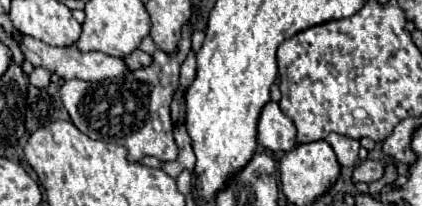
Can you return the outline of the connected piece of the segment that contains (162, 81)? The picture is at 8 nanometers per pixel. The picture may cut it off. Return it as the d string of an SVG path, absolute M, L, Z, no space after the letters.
M191 26L183 28L183 40L177 48L177 54L163 54L157 50L151 56L151 64L133 72L125 72L121 78L105 78L99 82L85 82L85 80L67 80L61 86L61 102L67 108L71 122L87 134L91 140L101 140L107 144L119 144L127 148L127 160L139 162L143 156L155 156L163 162L177 158L177 144L173 138L173 122L171 122L171 100L179 86L179 68L187 54L191 52Z

